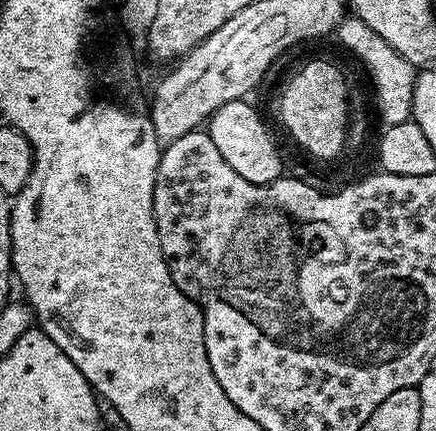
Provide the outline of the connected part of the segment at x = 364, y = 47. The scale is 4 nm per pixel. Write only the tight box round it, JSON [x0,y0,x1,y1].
[337,17,416,127]

